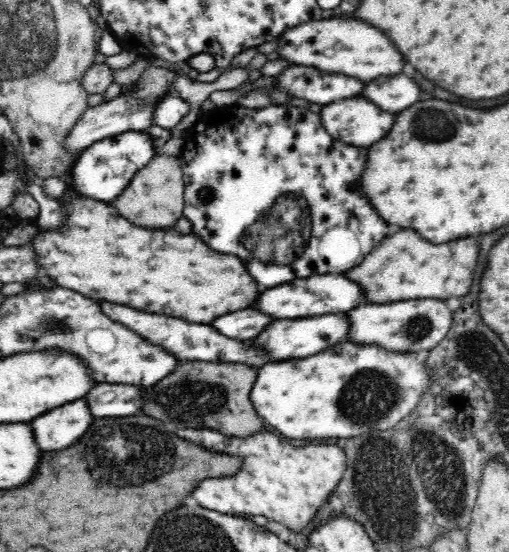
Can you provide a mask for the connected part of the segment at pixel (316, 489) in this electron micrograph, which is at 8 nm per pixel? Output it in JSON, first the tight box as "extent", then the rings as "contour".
{"extent":[179,429,347,533],"contour":[[[181,429],[179,435],[219,453],[225,451],[231,455],[241,455],[245,461],[245,469],[239,475],[213,479],[199,485],[193,495],[201,503],[201,507],[225,515],[263,515],[268,520],[279,521],[295,533],[307,529],[317,513],[327,505],[347,467],[347,455],[337,445],[293,447],[273,433],[259,433],[257,437],[239,439],[212,429]]]}

